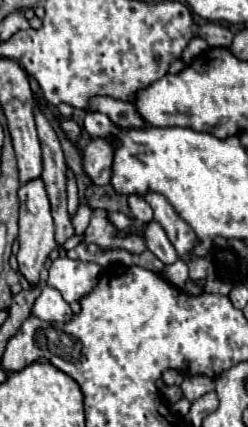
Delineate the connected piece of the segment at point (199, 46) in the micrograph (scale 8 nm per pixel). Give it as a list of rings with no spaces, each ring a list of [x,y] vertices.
[[[193,37],[193,39],[189,41],[189,45],[187,45],[187,49],[183,51],[181,59],[189,65],[189,61],[193,61],[193,57],[197,57],[199,53],[207,51],[207,47],[209,47],[209,45],[205,45],[205,41],[201,41],[201,37]]]

